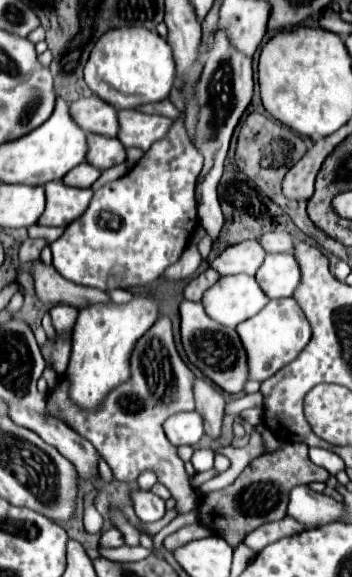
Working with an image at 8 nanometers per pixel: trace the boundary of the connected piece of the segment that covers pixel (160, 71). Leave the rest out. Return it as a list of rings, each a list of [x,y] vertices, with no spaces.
[[[144,28],[108,30],[96,42],[84,66],[84,80],[98,98],[122,110],[160,102],[170,96],[174,86],[172,48],[162,36],[158,36],[158,32]]]

